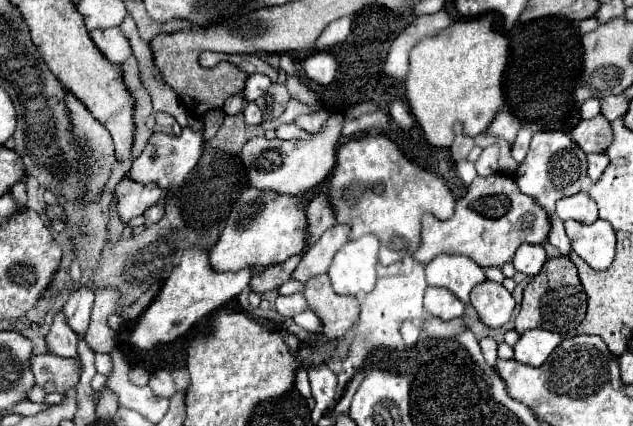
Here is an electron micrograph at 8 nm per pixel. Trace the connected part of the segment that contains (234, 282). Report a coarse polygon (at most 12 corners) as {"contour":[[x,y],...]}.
{"contour":[[203,248],[185,250],[137,320],[149,350],[189,334],[235,298],[251,270],[215,274]]}

